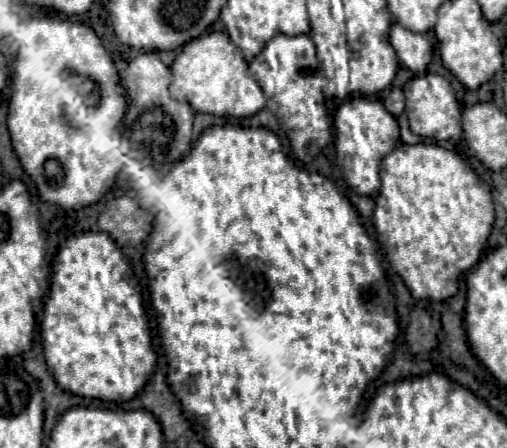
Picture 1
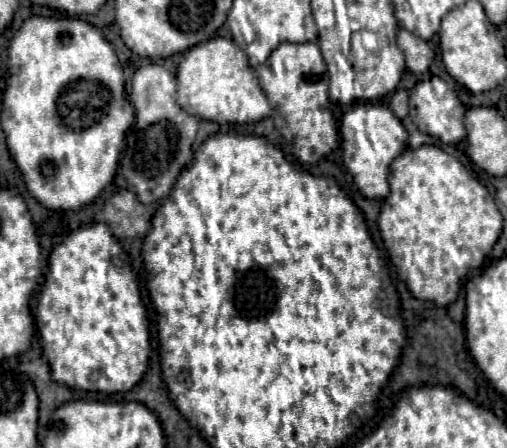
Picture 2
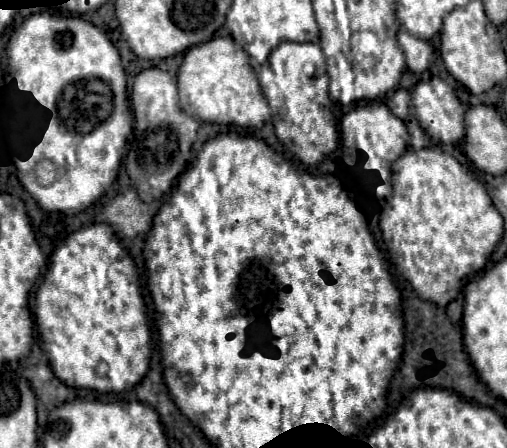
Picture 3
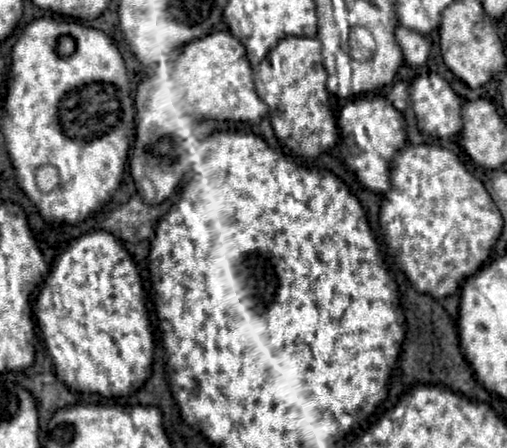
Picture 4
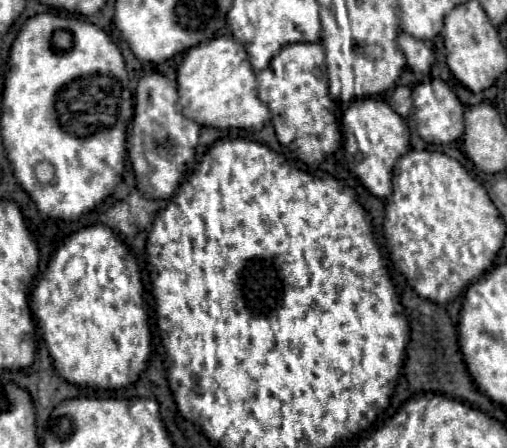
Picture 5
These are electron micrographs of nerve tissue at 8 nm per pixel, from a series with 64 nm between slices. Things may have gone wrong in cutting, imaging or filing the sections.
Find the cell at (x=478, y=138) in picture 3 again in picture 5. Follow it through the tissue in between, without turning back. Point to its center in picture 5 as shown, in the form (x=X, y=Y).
(x=487, y=143)

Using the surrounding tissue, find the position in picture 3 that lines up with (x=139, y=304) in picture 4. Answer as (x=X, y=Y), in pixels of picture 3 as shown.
(x=137, y=298)

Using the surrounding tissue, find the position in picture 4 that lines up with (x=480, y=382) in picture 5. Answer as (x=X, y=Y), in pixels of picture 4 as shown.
(x=478, y=376)

